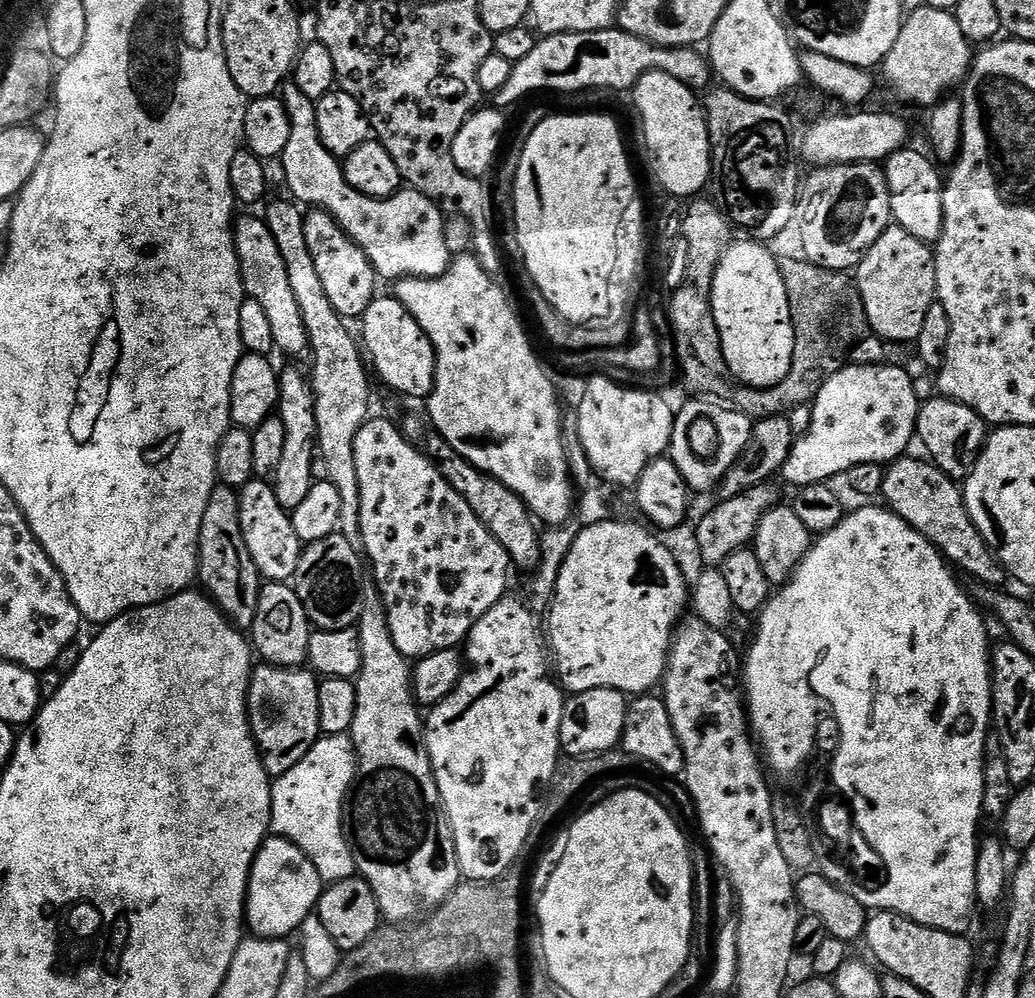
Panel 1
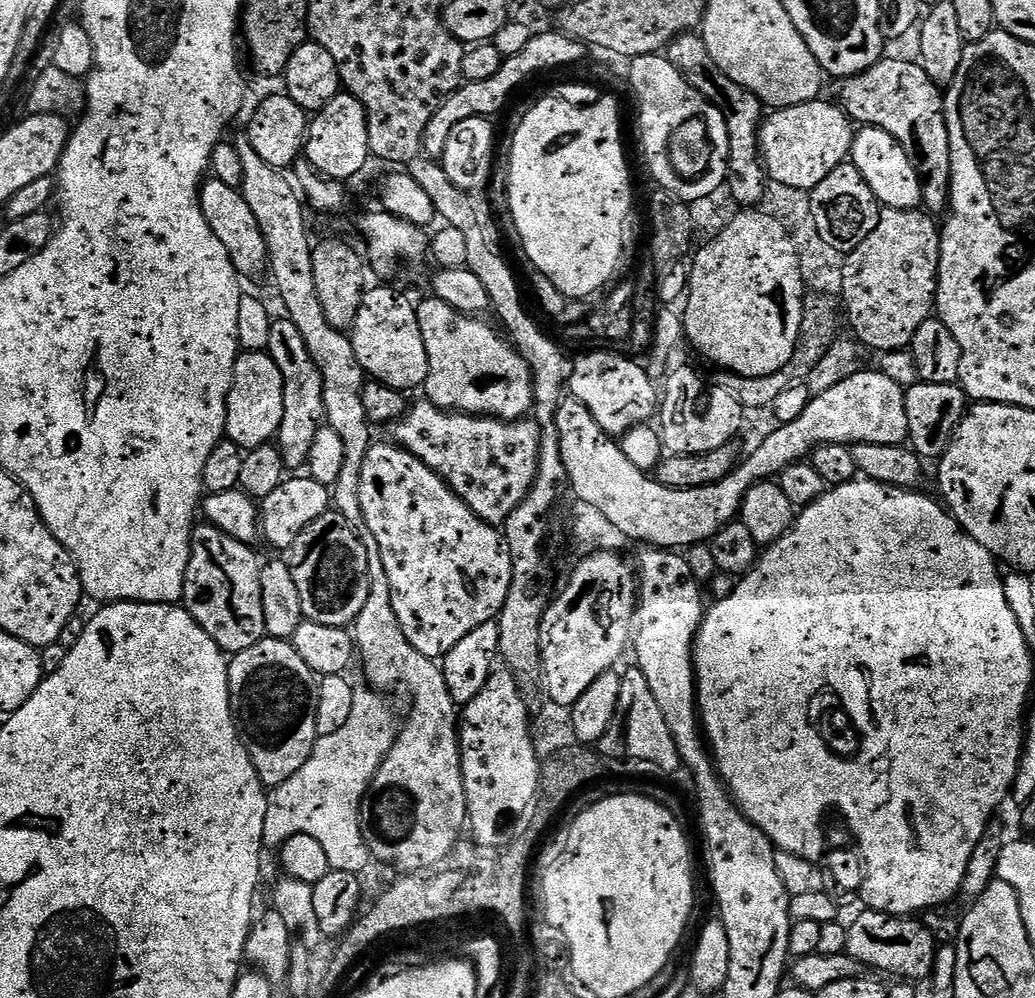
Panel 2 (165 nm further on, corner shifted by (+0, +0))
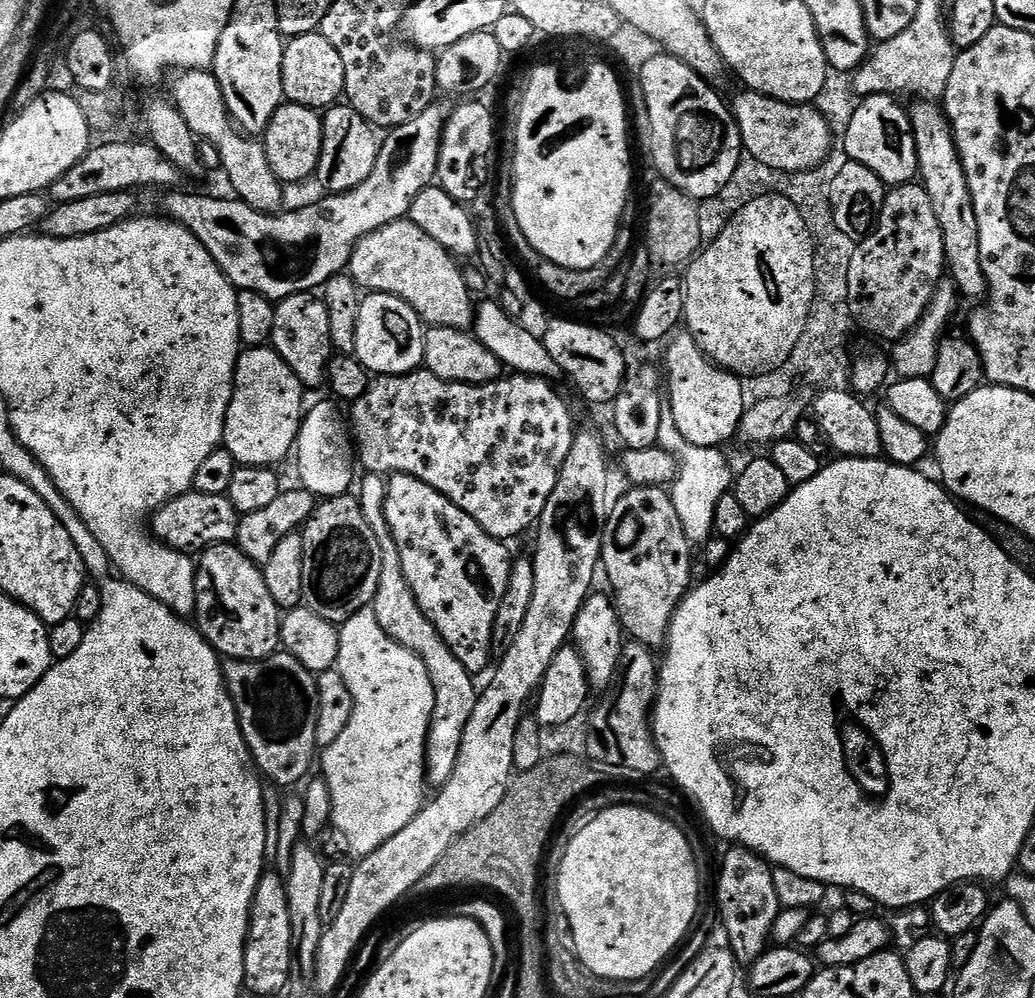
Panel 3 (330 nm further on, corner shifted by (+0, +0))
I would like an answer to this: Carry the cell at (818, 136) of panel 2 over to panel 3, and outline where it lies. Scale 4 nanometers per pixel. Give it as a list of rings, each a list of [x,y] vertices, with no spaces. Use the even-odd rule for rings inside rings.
[[[740,90],[736,101],[731,101],[732,114],[740,131],[740,143],[749,157],[770,168],[808,168],[817,160],[818,154],[828,148],[828,128],[824,128],[825,118],[814,106],[807,104],[787,104],[751,90]]]

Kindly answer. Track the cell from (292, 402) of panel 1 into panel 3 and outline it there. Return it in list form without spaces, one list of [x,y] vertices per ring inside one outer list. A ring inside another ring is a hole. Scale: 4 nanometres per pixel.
[[[296,292],[276,304],[274,330],[270,346],[294,370],[305,389],[312,390],[325,383],[328,361],[334,355],[330,338],[330,316],[319,295]]]

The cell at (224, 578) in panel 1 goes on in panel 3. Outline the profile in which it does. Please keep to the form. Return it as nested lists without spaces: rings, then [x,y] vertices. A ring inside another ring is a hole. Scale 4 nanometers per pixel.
[[[235,543],[212,544],[199,553],[196,565],[196,629],[221,657],[261,660],[281,647],[282,609],[270,598],[261,565],[255,564]]]

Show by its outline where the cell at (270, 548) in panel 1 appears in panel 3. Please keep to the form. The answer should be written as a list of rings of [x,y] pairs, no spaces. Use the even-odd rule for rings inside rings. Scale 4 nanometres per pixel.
[[[193,490],[175,496],[170,502],[156,509],[150,517],[150,531],[156,539],[167,544],[175,552],[192,554],[212,544],[233,543],[240,525],[240,517],[240,513],[236,512],[228,501],[227,495],[202,494]]]

